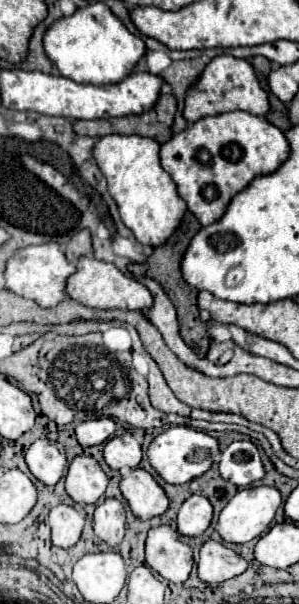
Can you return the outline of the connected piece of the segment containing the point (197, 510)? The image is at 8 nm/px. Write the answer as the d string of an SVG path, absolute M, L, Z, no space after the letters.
M191 495L177 513L177 531L183 537L201 535L213 519L213 507L203 495Z

